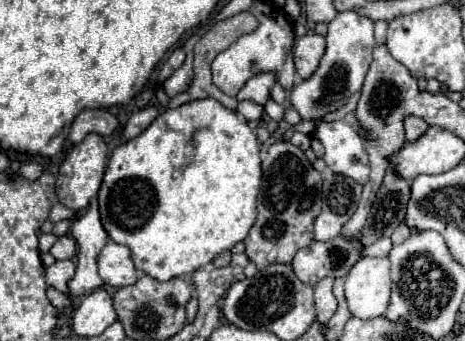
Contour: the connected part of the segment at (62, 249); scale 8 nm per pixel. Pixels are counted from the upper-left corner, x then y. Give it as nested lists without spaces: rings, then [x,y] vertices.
[[[71,235],[57,237],[55,245],[49,251],[55,259],[71,259],[75,255],[75,239]]]

